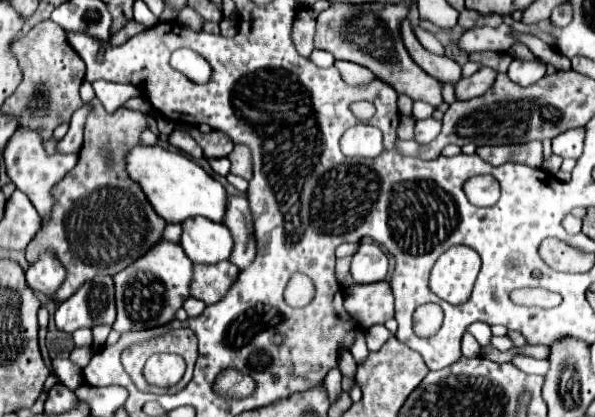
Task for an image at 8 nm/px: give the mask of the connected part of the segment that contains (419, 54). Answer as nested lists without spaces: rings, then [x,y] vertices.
[[[403,19],[401,21],[401,37],[403,37],[403,43],[405,43],[405,49],[409,51],[411,59],[425,71],[429,73],[431,77],[439,79],[439,81],[451,81],[451,83],[457,83],[461,79],[461,67],[445,57],[445,55],[433,55],[429,53],[415,37],[413,29],[411,29],[411,23],[409,19]]]

